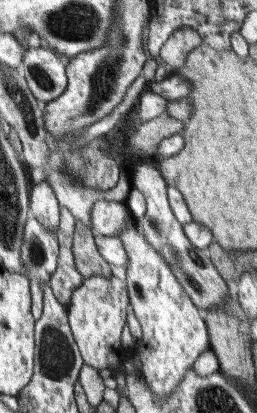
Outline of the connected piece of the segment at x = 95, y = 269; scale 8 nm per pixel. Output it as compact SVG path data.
M76 220L72 251L74 265L84 278L93 275L112 276L110 266L108 266L109 262L97 247L94 232L78 220Z

